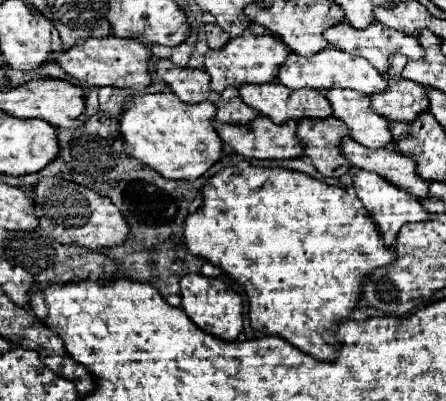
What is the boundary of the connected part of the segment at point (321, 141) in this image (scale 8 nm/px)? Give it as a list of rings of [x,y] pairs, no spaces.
[[[302,118],[298,122],[298,130],[300,130],[300,138],[304,138],[304,146],[306,146],[306,158],[312,160],[314,168],[322,174],[322,176],[332,176],[338,178],[344,172],[350,170],[350,164],[344,160],[344,156],[340,154],[340,140],[344,136],[348,136],[348,128],[344,126],[344,122],[340,122],[338,118]]]

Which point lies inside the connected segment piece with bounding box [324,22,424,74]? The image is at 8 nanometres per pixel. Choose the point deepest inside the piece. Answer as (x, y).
(375, 43)

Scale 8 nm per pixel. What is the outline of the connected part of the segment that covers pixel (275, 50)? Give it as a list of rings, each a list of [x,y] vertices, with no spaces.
[[[252,22],[242,36],[230,38],[220,50],[208,50],[204,58],[204,70],[210,74],[210,90],[222,92],[226,86],[240,84],[264,84],[276,78],[276,68],[286,60],[288,46],[270,30]]]

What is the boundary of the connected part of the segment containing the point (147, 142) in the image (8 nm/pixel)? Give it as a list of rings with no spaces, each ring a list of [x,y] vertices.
[[[172,92],[128,96],[120,114],[124,152],[164,178],[196,180],[222,156],[222,140],[212,126],[214,114],[212,102],[186,104]]]

